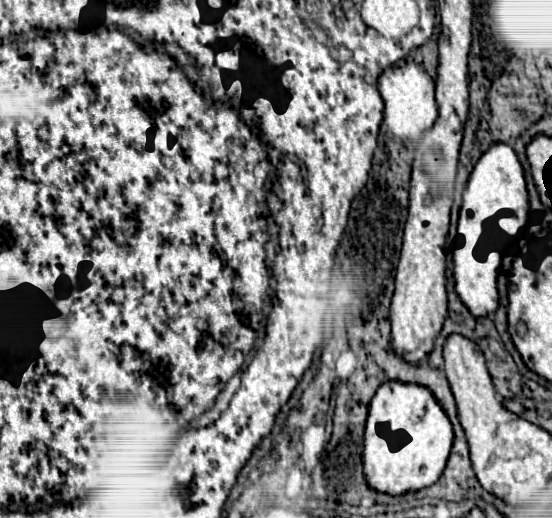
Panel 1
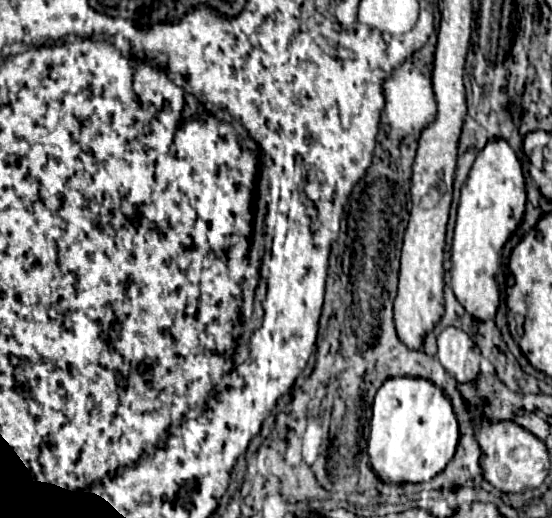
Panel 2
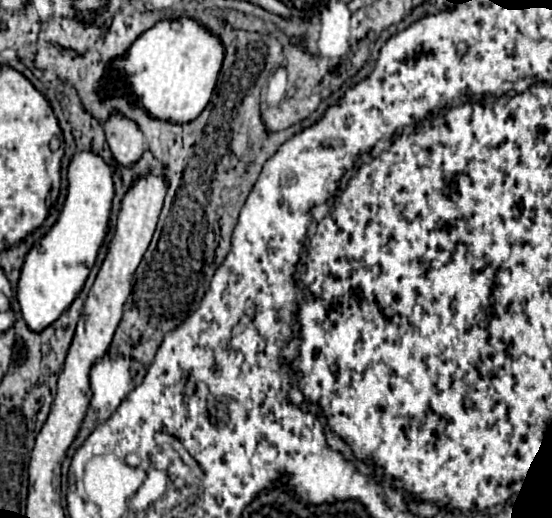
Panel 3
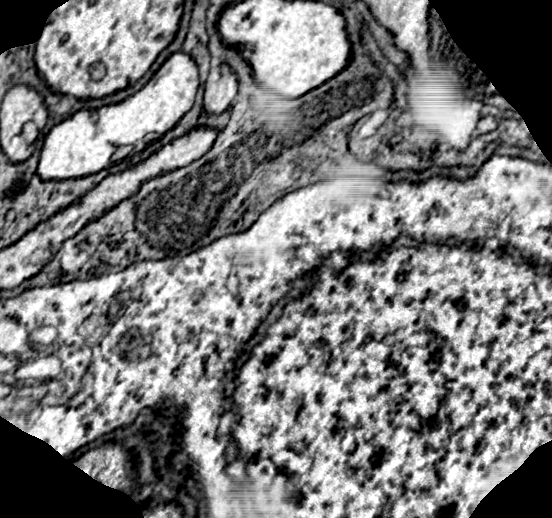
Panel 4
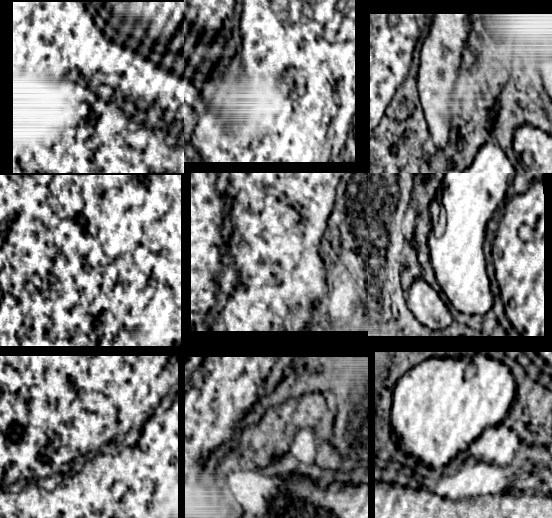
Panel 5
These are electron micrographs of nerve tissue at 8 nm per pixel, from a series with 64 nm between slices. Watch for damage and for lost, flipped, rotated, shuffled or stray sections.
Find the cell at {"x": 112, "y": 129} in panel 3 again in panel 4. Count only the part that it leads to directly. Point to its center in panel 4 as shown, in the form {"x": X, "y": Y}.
{"x": 221, "y": 88}

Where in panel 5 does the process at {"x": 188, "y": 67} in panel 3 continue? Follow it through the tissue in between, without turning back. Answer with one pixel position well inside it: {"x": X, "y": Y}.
{"x": 439, "y": 407}

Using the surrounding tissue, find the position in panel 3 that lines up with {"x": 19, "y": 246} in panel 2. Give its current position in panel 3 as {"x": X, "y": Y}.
{"x": 523, "y": 330}

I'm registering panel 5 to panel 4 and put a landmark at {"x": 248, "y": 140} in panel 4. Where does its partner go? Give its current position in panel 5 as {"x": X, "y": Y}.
{"x": 376, "y": 305}

